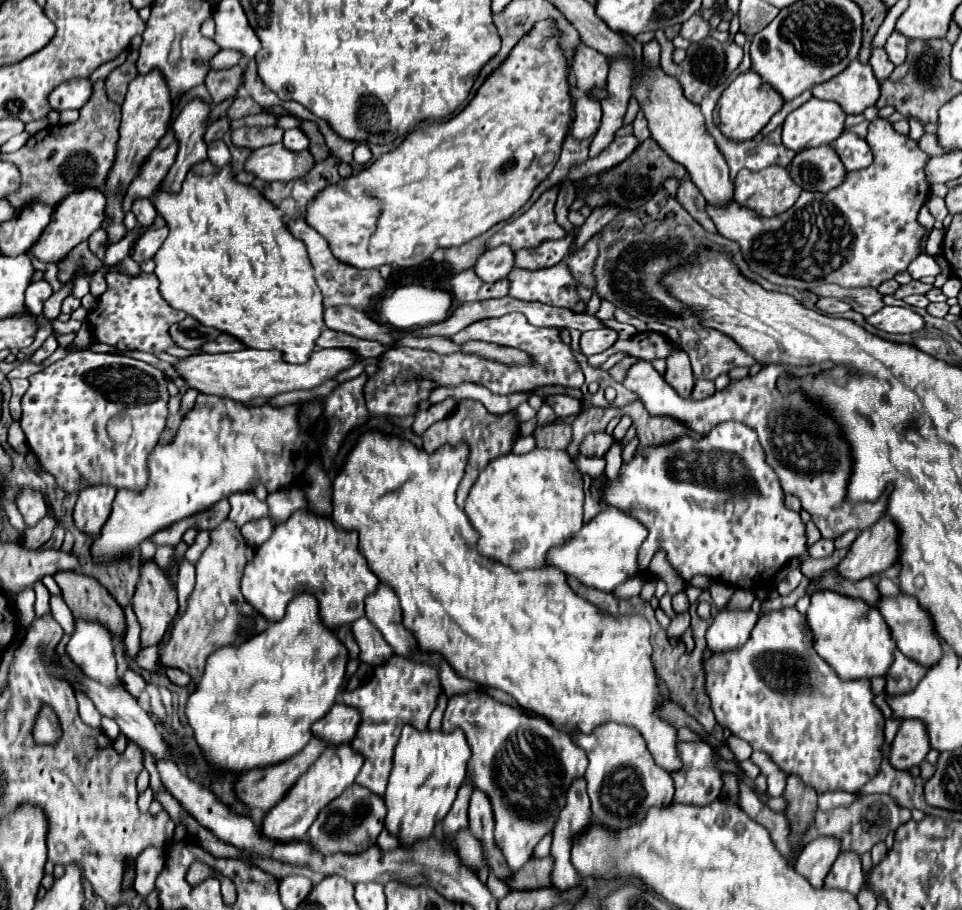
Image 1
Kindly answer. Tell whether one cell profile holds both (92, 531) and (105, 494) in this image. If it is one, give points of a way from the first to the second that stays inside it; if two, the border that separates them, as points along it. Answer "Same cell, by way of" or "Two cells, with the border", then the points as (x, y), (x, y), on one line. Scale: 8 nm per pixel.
Same cell, by way of (94, 526)

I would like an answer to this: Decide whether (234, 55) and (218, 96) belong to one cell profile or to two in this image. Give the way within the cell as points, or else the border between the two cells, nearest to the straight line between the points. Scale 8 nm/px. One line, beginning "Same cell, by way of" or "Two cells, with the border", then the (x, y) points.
Two cells, with the border (211, 70), (214, 71), (218, 69), (232, 68), (232, 66), (237, 66), (238, 64), (244, 62)

